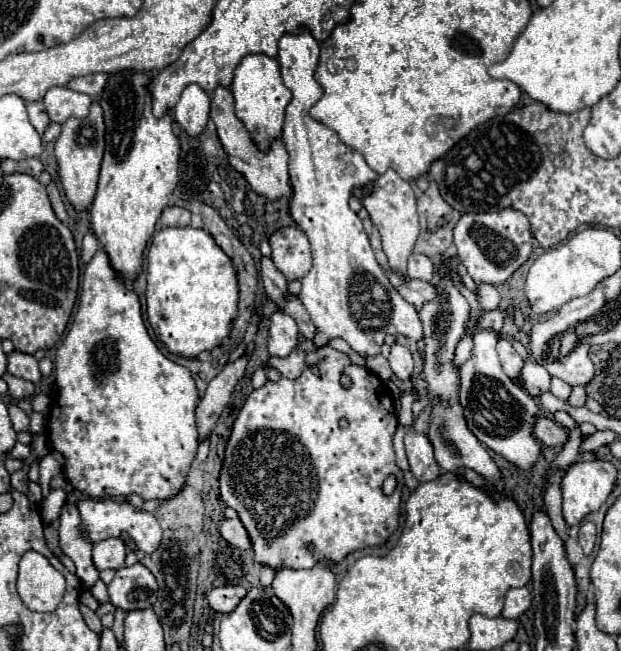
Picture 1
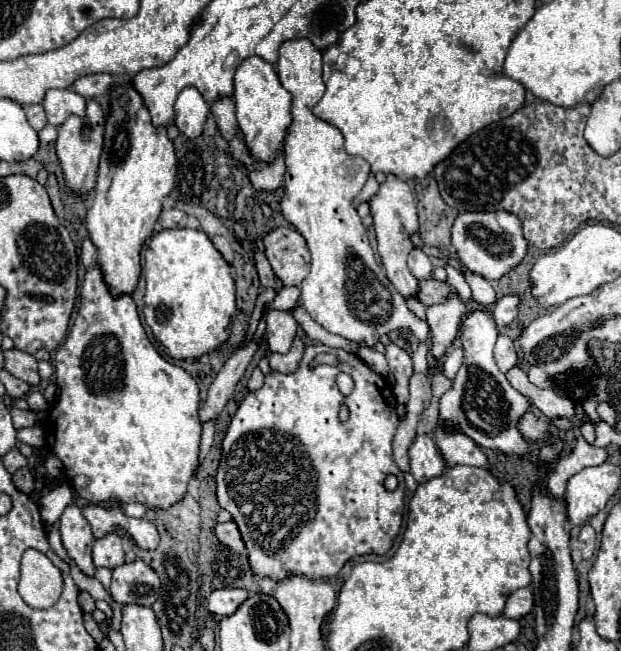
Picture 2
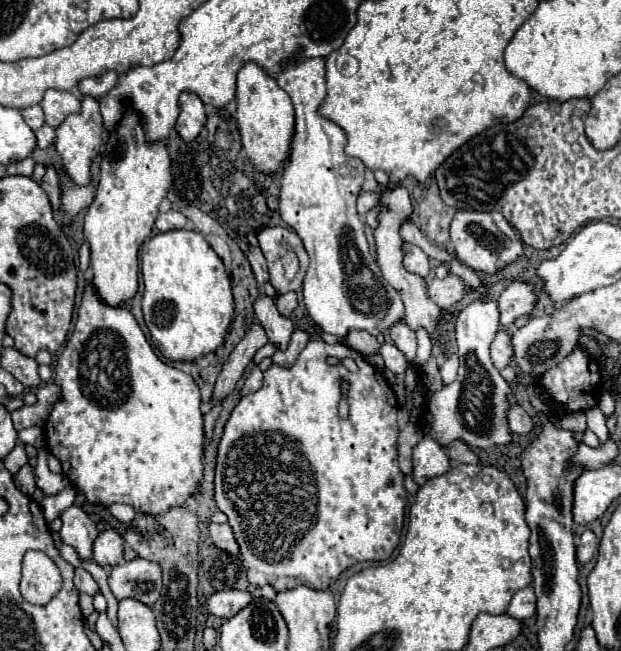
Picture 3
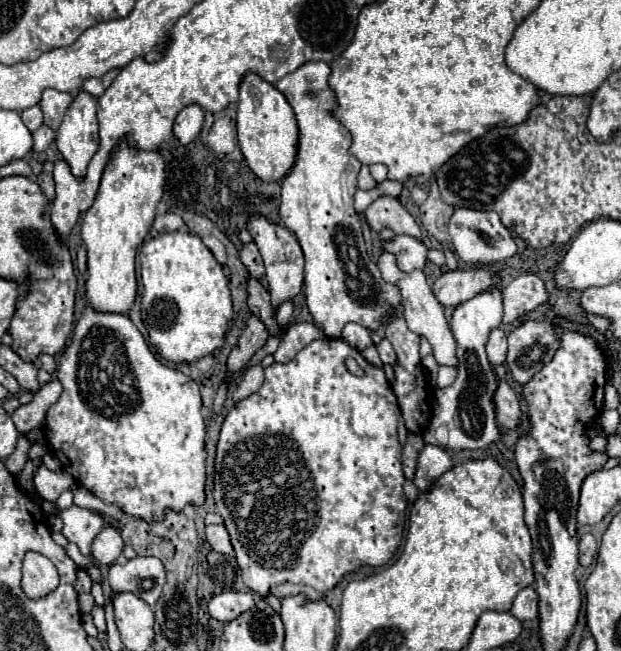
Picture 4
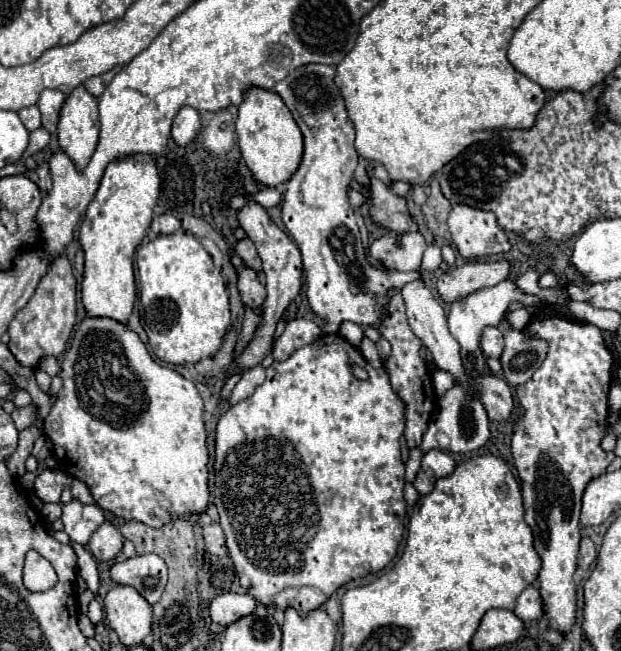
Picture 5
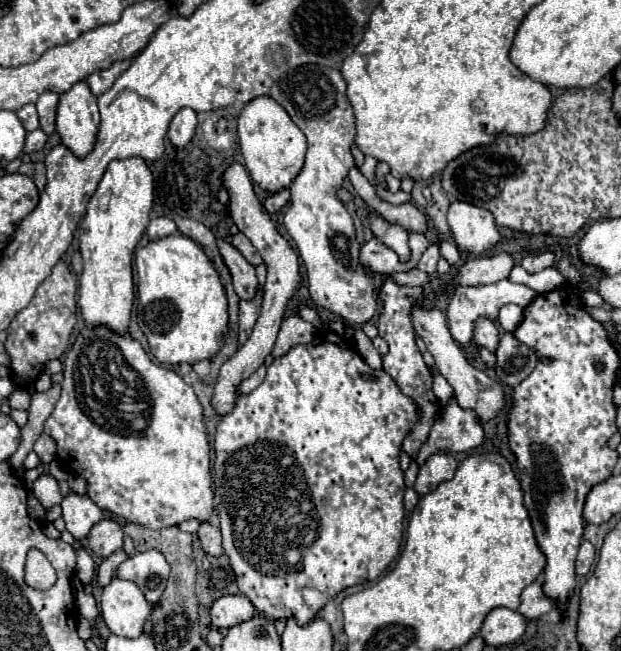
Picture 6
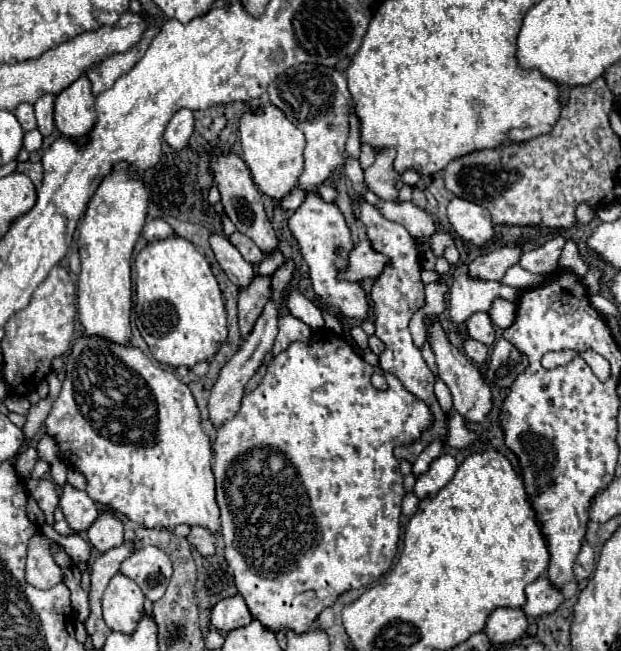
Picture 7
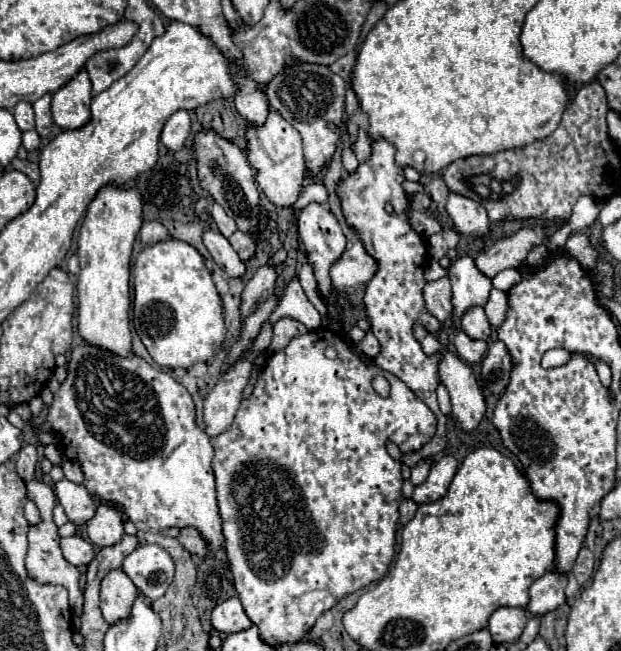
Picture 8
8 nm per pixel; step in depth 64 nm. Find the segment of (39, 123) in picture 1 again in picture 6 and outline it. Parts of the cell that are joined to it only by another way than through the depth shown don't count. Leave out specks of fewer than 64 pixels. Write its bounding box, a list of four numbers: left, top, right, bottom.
[16,104,38,132]

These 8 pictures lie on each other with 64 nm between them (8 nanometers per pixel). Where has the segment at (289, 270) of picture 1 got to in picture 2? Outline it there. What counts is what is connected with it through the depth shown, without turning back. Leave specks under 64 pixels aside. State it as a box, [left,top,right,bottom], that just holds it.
[264,228,310,286]

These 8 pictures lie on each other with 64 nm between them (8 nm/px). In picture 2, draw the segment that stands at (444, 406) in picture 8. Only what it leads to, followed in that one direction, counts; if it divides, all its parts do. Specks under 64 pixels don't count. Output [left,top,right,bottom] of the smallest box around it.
[444,346,464,380]

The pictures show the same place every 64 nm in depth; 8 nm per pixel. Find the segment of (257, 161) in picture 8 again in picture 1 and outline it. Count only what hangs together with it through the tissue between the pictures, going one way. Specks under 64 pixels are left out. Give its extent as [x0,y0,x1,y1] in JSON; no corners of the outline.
[232,54,290,150]

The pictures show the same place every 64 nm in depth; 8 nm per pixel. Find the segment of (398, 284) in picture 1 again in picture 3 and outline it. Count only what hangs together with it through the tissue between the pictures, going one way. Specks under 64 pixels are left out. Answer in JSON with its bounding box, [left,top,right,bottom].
[426,274,470,310]

